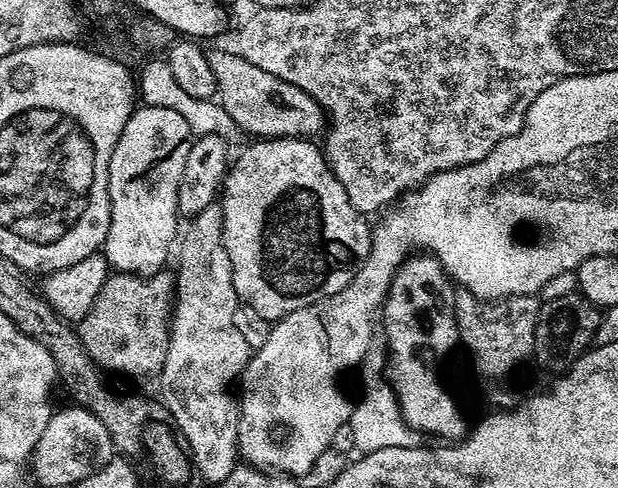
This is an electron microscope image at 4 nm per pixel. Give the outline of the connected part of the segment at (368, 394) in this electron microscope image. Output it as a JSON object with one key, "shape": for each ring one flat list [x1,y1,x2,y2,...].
{"shape":[[375,330,371,336,371,341,367,344,367,352,359,365,361,372,361,400,355,402,350,409,348,425,352,428,352,438,354,447,360,453,378,451,379,448,387,447,413,447,420,445,421,434,405,423,398,408,397,399,393,395,393,387,387,381,383,370,387,368,391,343,387,340,384,330]]}

